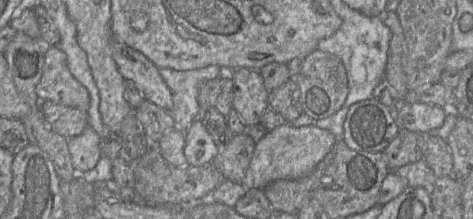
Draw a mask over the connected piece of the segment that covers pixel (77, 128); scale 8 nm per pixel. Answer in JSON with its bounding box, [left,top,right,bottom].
[40,101,88,139]

